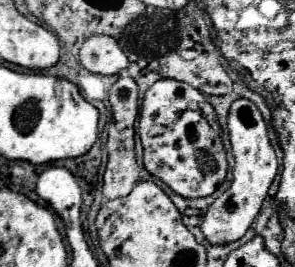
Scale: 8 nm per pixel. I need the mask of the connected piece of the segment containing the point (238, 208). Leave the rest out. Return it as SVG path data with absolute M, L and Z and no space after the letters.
M248 99L234 101L228 113L228 133L230 133L232 153L236 159L234 173L232 173L232 185L210 205L200 225L210 245L228 245L244 237L244 233L248 231L256 215L260 213L260 205L264 197L268 195L268 187L272 179L276 177L276 169L278 169L278 161L270 145L264 119L252 101Z

